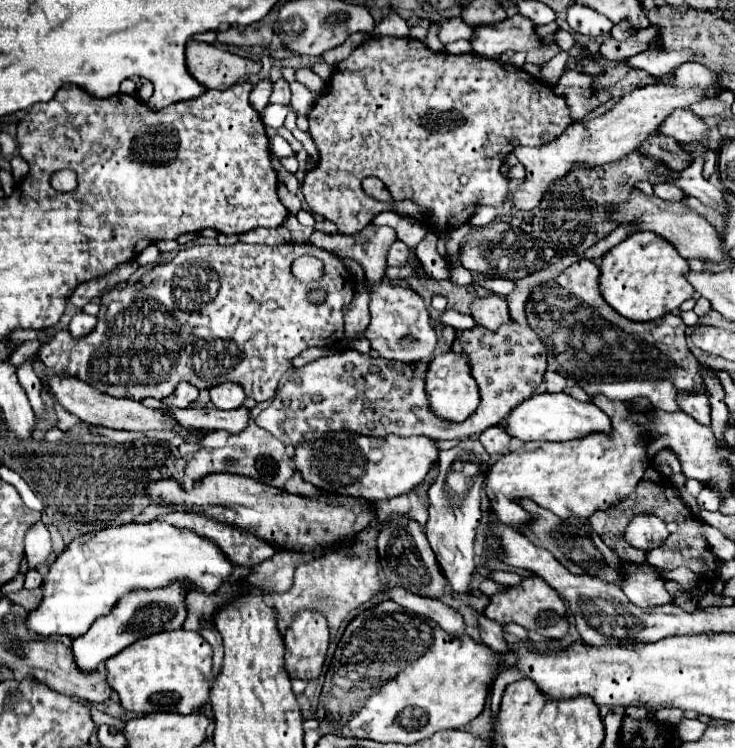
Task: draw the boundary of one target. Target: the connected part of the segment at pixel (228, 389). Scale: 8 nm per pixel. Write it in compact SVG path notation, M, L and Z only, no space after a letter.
M237 383L217 385L209 393L211 393L211 401L217 409L237 409L245 401L245 391Z

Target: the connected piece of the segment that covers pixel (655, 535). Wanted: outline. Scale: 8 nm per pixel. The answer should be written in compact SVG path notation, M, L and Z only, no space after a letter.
M637 515L625 529L625 539L639 549L651 551L667 539L669 531L665 523L653 515Z

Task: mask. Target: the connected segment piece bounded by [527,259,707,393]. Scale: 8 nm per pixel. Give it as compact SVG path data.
M579 261L565 269L557 281L537 287L527 303L527 319L547 347L547 363L553 371L575 381L671 381L677 391L705 391L701 363L685 343L687 325L679 315L637 323L607 305L599 295L601 269L593 261Z

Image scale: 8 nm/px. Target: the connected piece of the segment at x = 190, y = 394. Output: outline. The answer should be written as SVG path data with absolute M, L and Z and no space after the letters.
M179 383L179 389L175 389L173 395L169 395L165 401L167 401L167 407L189 407L195 399L197 399L197 389L189 383Z

